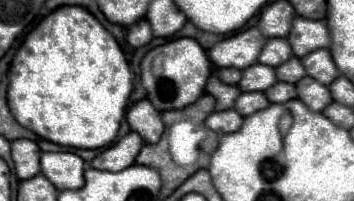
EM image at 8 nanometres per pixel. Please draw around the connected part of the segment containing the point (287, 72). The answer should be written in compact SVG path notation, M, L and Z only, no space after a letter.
M293 56L291 60L287 60L285 64L277 66L277 68L275 68L275 72L277 72L277 80L291 82L291 84L299 82L299 80L305 76L305 70L303 70L301 60L299 60L299 58L295 58L295 56Z

